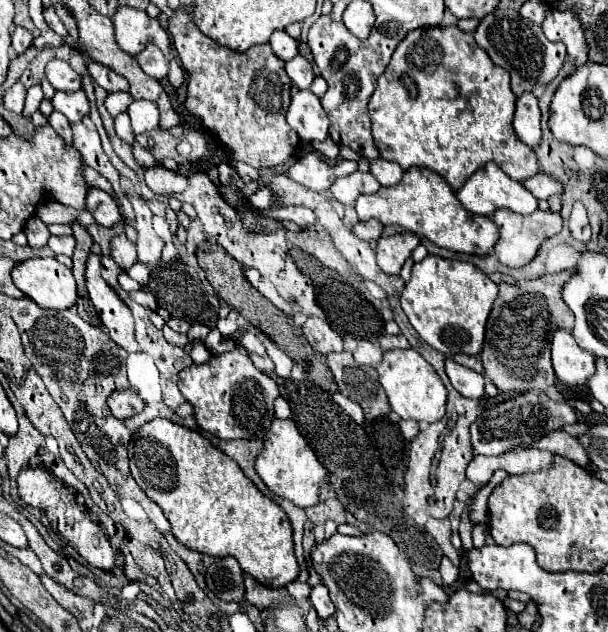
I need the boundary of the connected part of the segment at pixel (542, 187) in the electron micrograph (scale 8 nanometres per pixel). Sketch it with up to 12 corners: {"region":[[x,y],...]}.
{"region":[[533,175],[521,181],[535,199],[561,193],[561,185],[547,175]]}

